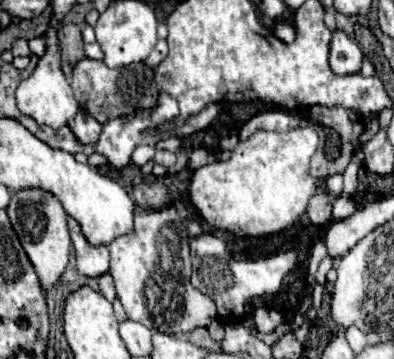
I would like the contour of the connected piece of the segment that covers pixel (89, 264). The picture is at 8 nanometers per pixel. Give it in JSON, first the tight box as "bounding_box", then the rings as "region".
{"bounding_box":[68,218,108,278],"region":[[[68,218],[68,228],[70,228],[70,238],[74,244],[74,252],[76,252],[76,264],[78,264],[78,272],[84,276],[92,276],[98,278],[102,274],[108,272],[108,246],[92,246],[82,230],[80,224],[74,218]]]}

